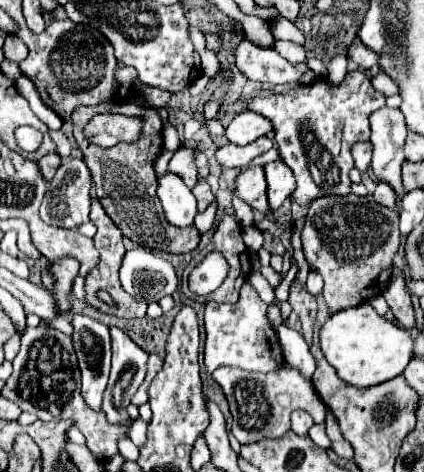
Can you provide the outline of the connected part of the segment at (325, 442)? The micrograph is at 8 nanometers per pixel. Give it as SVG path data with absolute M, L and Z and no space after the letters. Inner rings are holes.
M324 423L314 425L308 435L310 435L310 439L312 439L318 447L324 447L324 449L330 447L330 439L328 439L328 435L326 435L326 431L324 431Z

